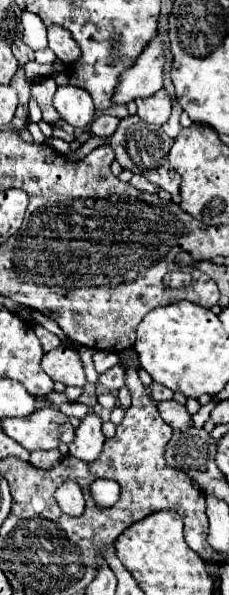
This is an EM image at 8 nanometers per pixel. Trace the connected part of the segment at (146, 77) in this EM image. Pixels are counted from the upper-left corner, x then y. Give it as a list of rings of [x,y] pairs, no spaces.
[[[157,34],[155,40],[141,52],[139,60],[123,76],[119,76],[119,88],[115,88],[113,104],[127,104],[131,100],[147,98],[163,87],[163,38],[167,34]]]

